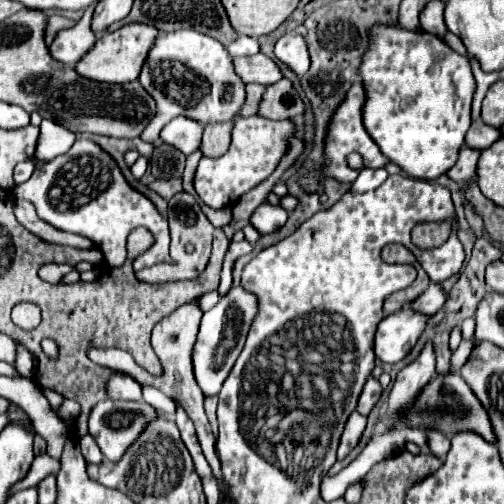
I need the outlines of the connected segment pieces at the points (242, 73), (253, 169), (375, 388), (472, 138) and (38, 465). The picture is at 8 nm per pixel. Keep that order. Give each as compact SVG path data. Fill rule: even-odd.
M256 54L256 56L238 56L232 60L236 74L246 82L256 82L256 84L274 84L276 80L280 80L280 70L278 66L264 54Z
M262 116L238 118L232 126L232 140L226 154L218 156L222 160L204 160L210 156L202 156L196 176L194 188L204 204L210 208L222 208L234 204L244 192L262 182L278 164L280 156L288 148L288 138L292 136L294 126L290 120L266 120Z
M370 376L366 380L366 384L364 384L364 388L362 388L362 394L360 394L360 400L358 400L358 412L362 416L368 416L368 412L372 410L372 406L378 402L380 394L382 394L380 382L374 376Z
M476 120L476 122L472 122L472 126L466 134L466 146L476 148L476 150L484 150L484 148L492 146L500 136L502 134L498 128L492 128L492 126L484 124L482 120Z
M42 454L42 456L36 456L30 470L28 470L28 476L24 476L24 479L17 482L9 491L9 497L18 491L32 488L36 486L42 478L46 478L48 474L56 474L58 472L58 460L50 458L48 454Z

